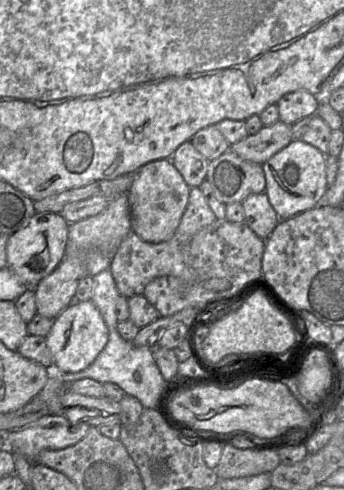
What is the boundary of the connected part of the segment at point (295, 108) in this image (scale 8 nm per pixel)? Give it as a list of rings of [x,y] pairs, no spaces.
[[[297,90],[283,95],[277,102],[279,120],[293,125],[305,117],[312,117],[317,113],[321,97],[306,90]]]

